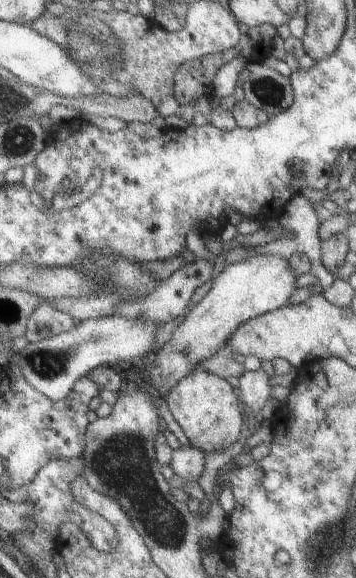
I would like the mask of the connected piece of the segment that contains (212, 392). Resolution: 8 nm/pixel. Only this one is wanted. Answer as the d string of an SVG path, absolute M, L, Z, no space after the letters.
M205 369L189 373L164 395L164 400L171 415L189 439L190 445L203 452L213 453L213 451L227 449L245 436L239 397L235 395L227 379L215 373L209 373Z

